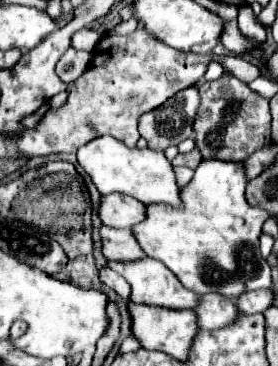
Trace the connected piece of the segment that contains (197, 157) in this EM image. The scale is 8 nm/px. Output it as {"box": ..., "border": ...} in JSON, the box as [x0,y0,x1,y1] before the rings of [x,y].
{"box":[173,149,201,169],"border":[[[193,149],[193,151],[189,151],[189,153],[179,153],[179,155],[173,159],[173,165],[175,165],[175,167],[185,165],[185,167],[195,169],[195,167],[199,165],[199,161],[201,161],[201,153],[199,153],[199,149]]]}

